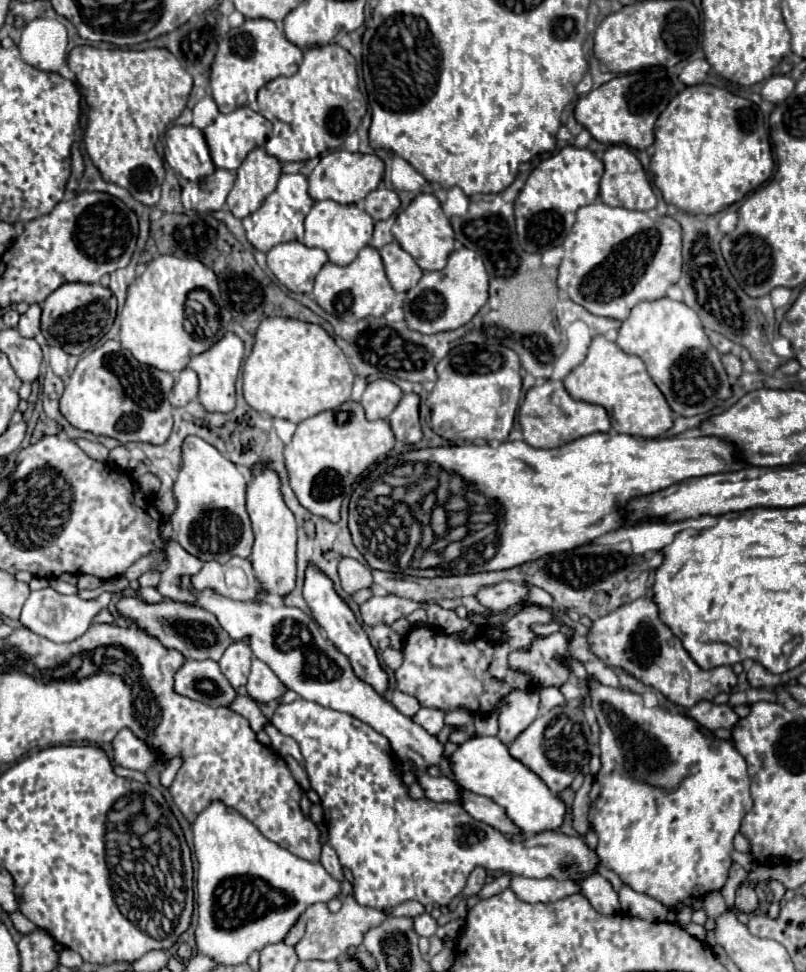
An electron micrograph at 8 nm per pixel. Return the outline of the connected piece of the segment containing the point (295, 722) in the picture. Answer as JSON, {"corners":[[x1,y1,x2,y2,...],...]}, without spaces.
{"corners":[[297,699,279,705,271,723,281,733,293,737,301,747,311,787,321,797,329,843,337,851,341,865,353,873,353,895,359,905,387,911,407,899,415,899,423,905,437,903,443,907,461,895,467,877,475,867,485,867,491,871,503,869,511,875,535,879,575,879,597,871,599,857,595,857,595,849,587,847,585,839,579,835,571,837,559,831,543,831,537,835,527,835,527,839,521,841,509,841,491,825,475,821,459,803,435,803,427,797,413,801,407,797,407,787,401,783,401,775,395,769,395,755,389,741,367,723,347,713,327,709,313,701]]}

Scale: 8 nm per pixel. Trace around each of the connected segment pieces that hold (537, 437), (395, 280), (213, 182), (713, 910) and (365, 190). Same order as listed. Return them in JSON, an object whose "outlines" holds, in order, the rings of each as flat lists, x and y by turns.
{"outlines":[[[545,381,543,385,531,387,519,407,519,423,521,423,523,439,531,447,545,447,545,449,559,447,563,443,575,441,583,435,591,435,597,431,607,433,611,429,611,421,605,407,573,399,565,391,561,381]],[[397,241,387,243,379,253,385,265,385,273,395,291,409,291,419,283,423,271,415,263,415,259,407,251,403,251,403,247]],[[217,169,211,177,203,181,191,182,183,188,182,193,191,195,191,207,197,213,219,211,225,205,227,193,233,189,235,173,227,169]],[[719,891,707,893,703,901,705,901,705,903,703,903,703,909,707,911,707,917,709,917,707,929,711,929,711,927,713,927,713,919,715,919,717,915,721,915,723,911,727,911,727,905,725,905,725,901,723,901,723,897,721,897]],[[337,149,337,151,323,155,319,165,309,175,309,195,315,201,331,199,341,205,359,203,371,191,375,191,379,187,381,179,383,179,383,161,375,153,363,155,363,153,351,153,345,149]]]}

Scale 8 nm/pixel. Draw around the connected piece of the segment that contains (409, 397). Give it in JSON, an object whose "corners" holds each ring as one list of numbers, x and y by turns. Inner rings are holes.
{"corners":[[415,393,403,395,401,403,389,415,391,431,397,441,405,445,415,445,421,441,421,425,419,425,419,397]]}

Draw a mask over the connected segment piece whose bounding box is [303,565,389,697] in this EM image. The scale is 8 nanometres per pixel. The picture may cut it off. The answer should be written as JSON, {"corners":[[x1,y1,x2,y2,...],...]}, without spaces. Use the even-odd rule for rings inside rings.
{"corners":[[313,565,307,567,307,573,305,573,305,587,303,587,303,597,315,617,315,621,325,629,327,637,335,643,335,647,351,661,351,667,355,671,355,675,361,679,361,681,367,681,367,685,371,685,375,689,375,693,379,693,381,697,387,695,389,691,389,675,387,671,381,667,379,659,377,659,377,653,375,649,371,647,369,643,369,637,367,633,363,631,363,627,357,623,353,611,347,607,347,603,335,593,333,589,333,583,329,577,325,577,319,569,315,569]]}

